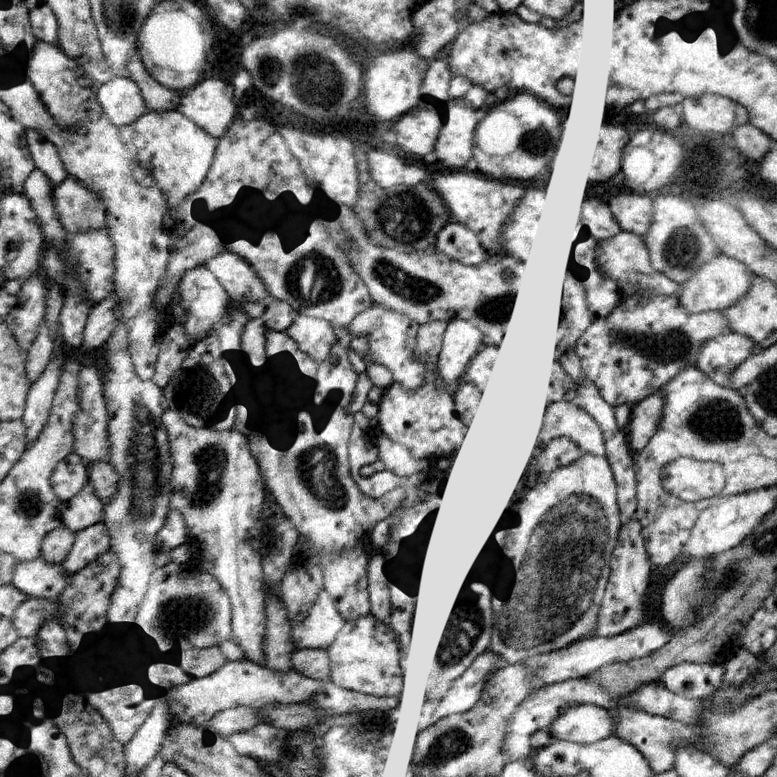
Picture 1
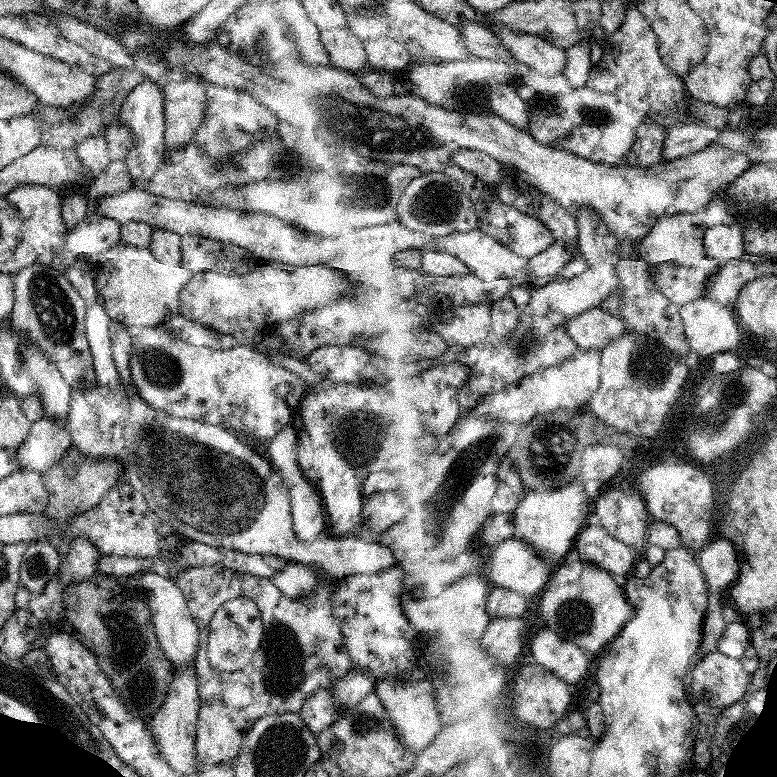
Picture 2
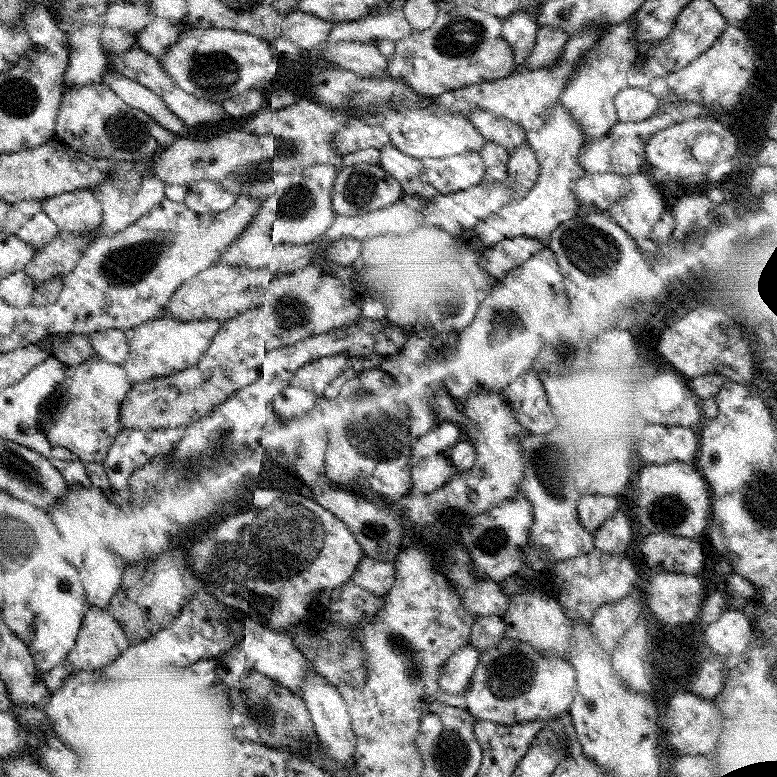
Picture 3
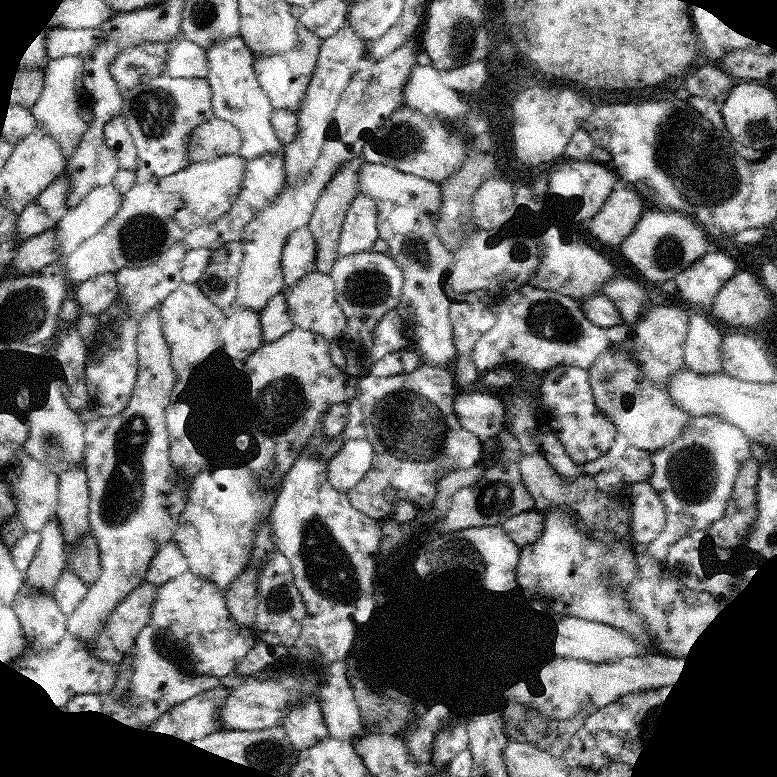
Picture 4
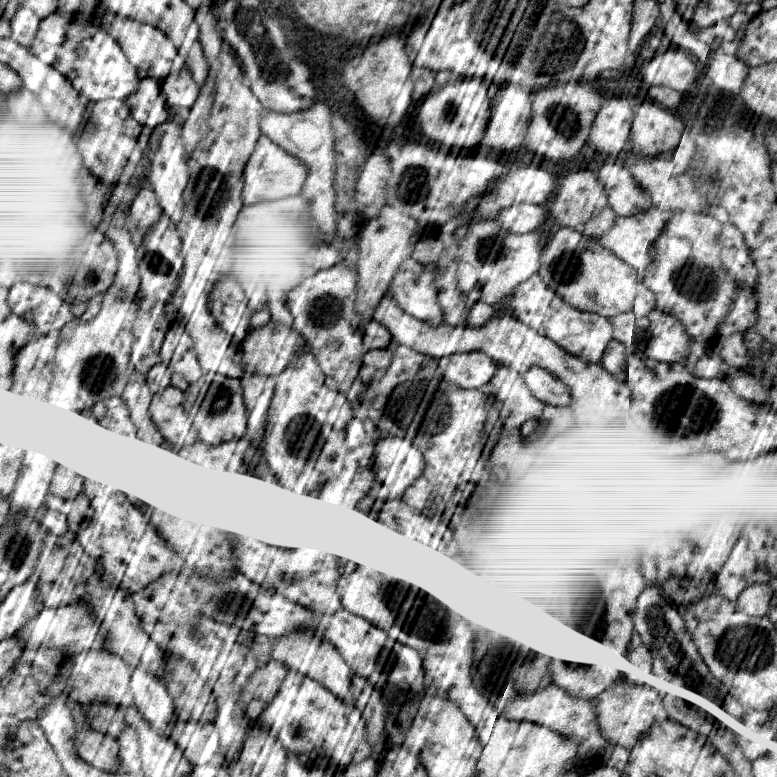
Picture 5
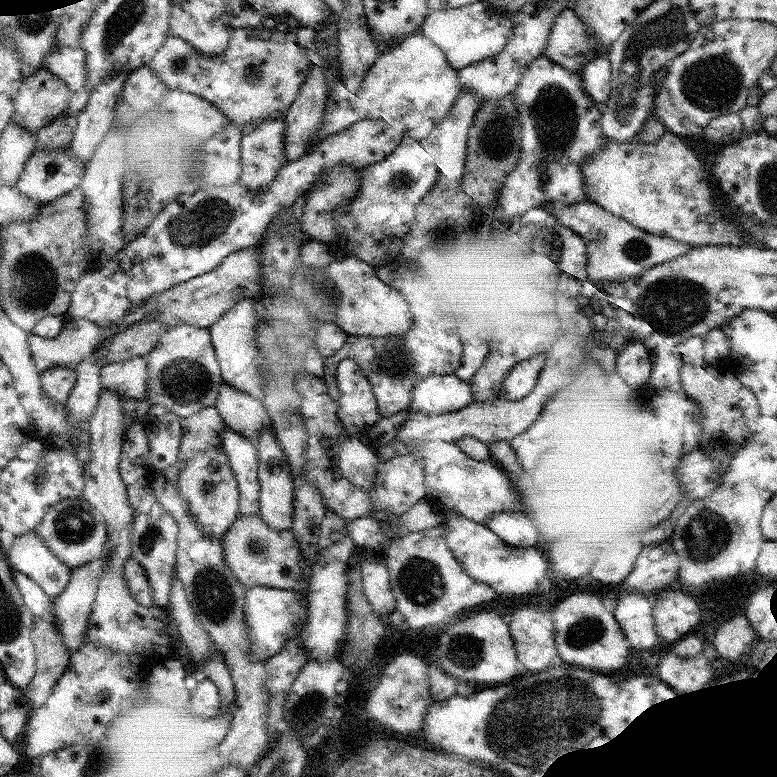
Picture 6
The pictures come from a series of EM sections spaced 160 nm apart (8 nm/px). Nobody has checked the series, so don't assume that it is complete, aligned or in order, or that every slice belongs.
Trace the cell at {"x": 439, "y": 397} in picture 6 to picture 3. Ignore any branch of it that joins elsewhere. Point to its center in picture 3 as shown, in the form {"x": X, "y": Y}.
{"x": 431, "y": 473}

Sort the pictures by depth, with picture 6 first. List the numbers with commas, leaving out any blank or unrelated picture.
6, 5, 4, 3, 2, 1

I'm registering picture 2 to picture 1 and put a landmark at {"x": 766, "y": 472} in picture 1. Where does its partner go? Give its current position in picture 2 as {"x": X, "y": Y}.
{"x": 211, "y": 707}

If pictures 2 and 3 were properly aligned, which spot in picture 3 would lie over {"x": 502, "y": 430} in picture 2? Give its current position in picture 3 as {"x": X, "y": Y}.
{"x": 513, "y": 372}

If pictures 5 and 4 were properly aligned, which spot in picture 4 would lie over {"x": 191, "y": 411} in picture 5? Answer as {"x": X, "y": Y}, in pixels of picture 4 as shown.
{"x": 197, "y": 313}

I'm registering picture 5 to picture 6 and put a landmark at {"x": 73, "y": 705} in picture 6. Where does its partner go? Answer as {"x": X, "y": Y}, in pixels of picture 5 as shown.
{"x": 49, "y": 101}

